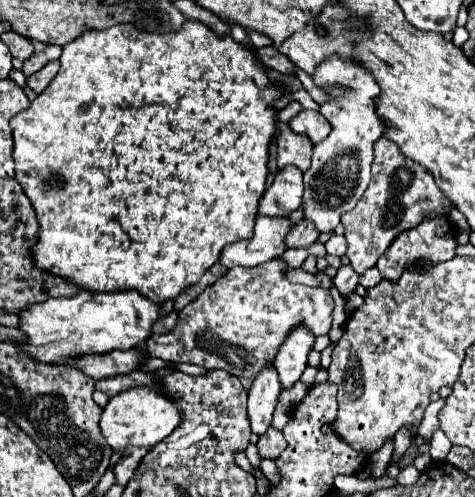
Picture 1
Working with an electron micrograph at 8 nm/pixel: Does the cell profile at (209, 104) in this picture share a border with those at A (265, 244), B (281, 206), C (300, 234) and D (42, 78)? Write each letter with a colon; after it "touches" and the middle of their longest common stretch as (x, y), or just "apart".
A: touches (239, 240)
B: touches (258, 201)
C: apart
D: touches (52, 78)

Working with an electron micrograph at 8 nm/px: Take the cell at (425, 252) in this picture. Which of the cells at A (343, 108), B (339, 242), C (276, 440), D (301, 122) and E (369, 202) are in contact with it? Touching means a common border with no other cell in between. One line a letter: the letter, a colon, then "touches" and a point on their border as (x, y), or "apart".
A: apart
B: apart
C: apart
D: apart
E: touches (405, 231)

